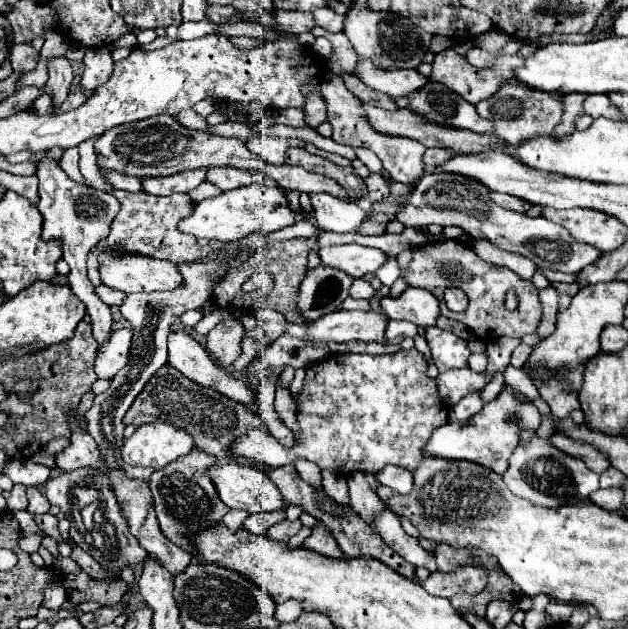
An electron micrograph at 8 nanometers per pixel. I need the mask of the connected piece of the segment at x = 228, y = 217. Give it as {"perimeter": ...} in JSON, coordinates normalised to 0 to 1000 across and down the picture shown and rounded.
{"perimeter":[[[420,291],[382,297],[376,304],[360,304],[347,313],[328,316],[312,323],[306,342],[293,351],[287,351],[287,367],[303,370],[309,377],[328,377],[354,386],[389,380],[408,367],[417,370],[436,370],[459,358],[468,358],[475,351],[487,351],[487,339],[478,329],[478,335],[465,335],[459,326],[459,316],[446,297],[424,297]]]}

